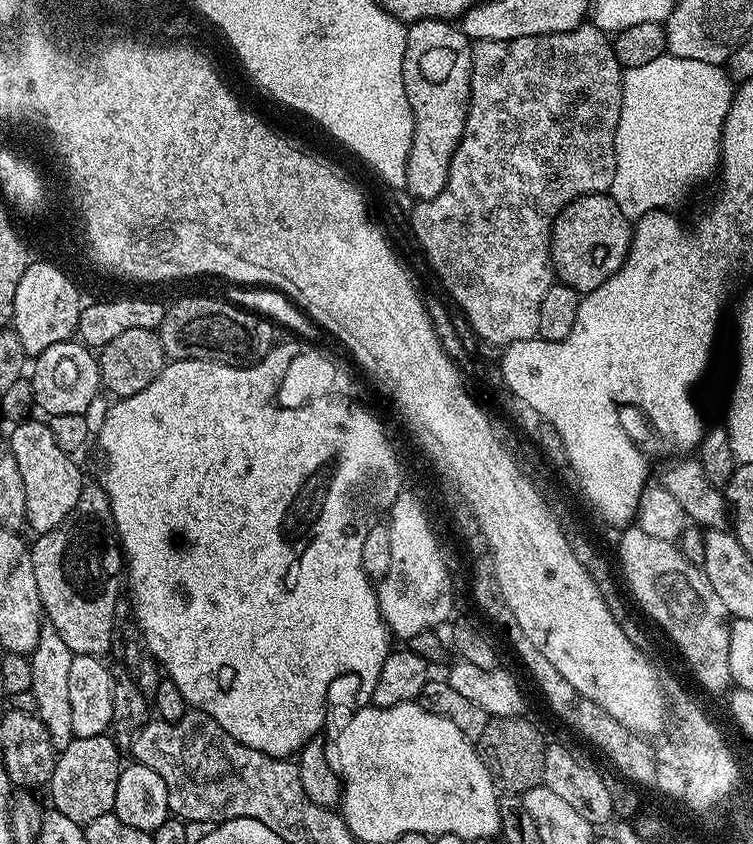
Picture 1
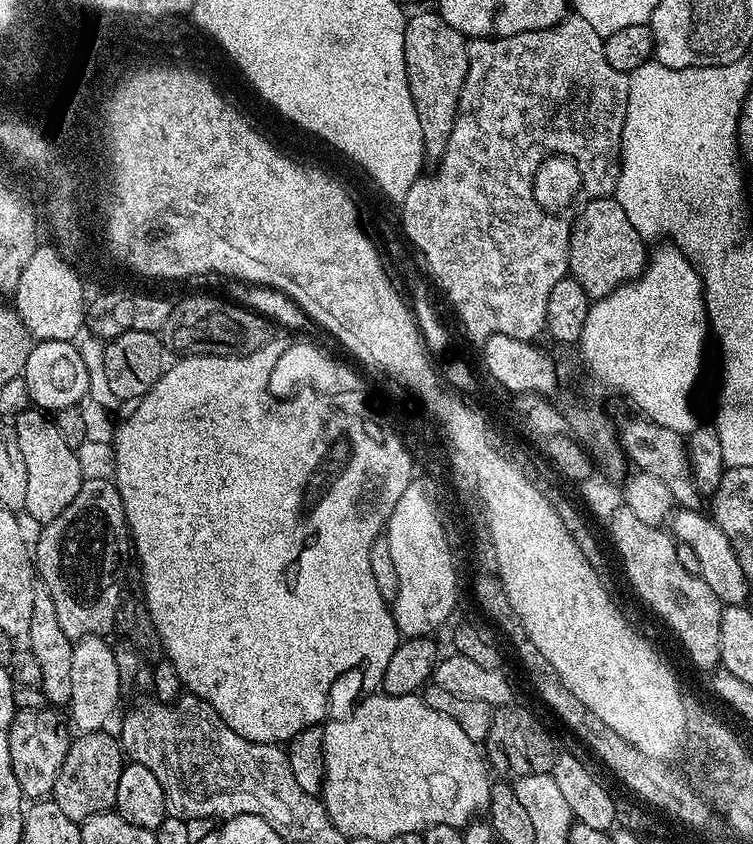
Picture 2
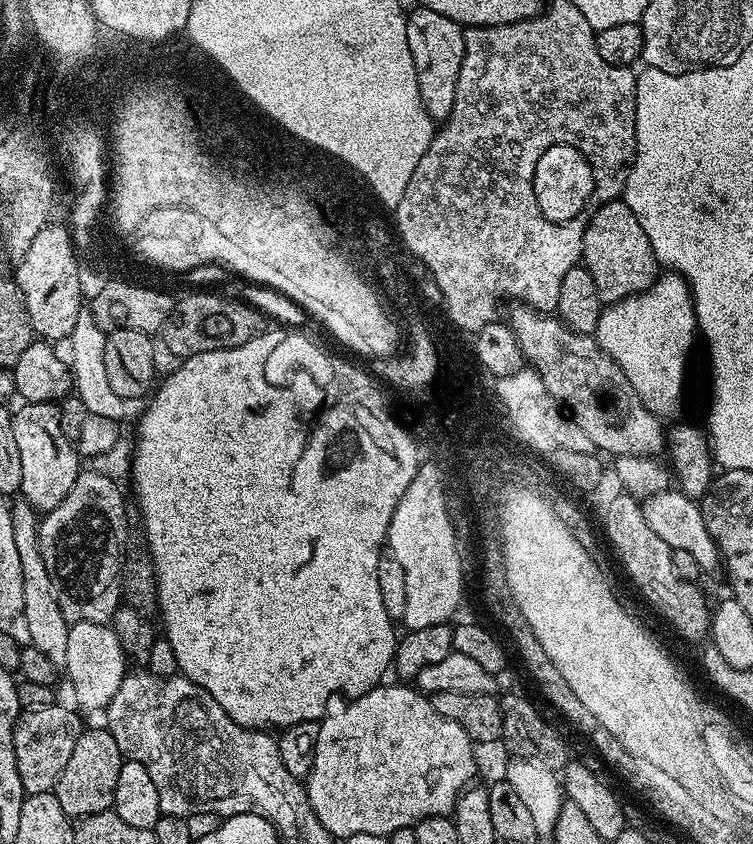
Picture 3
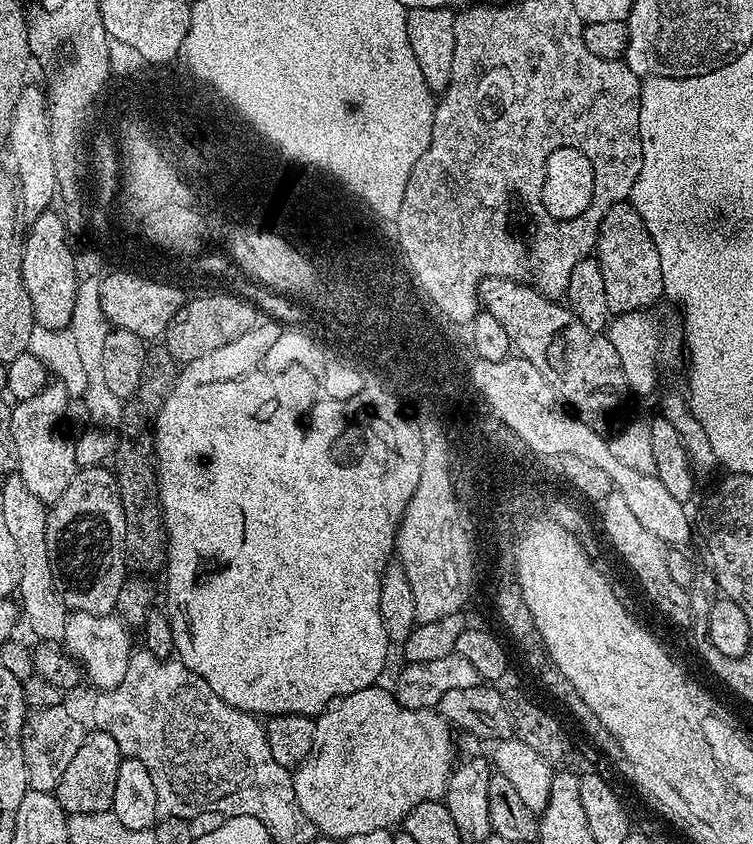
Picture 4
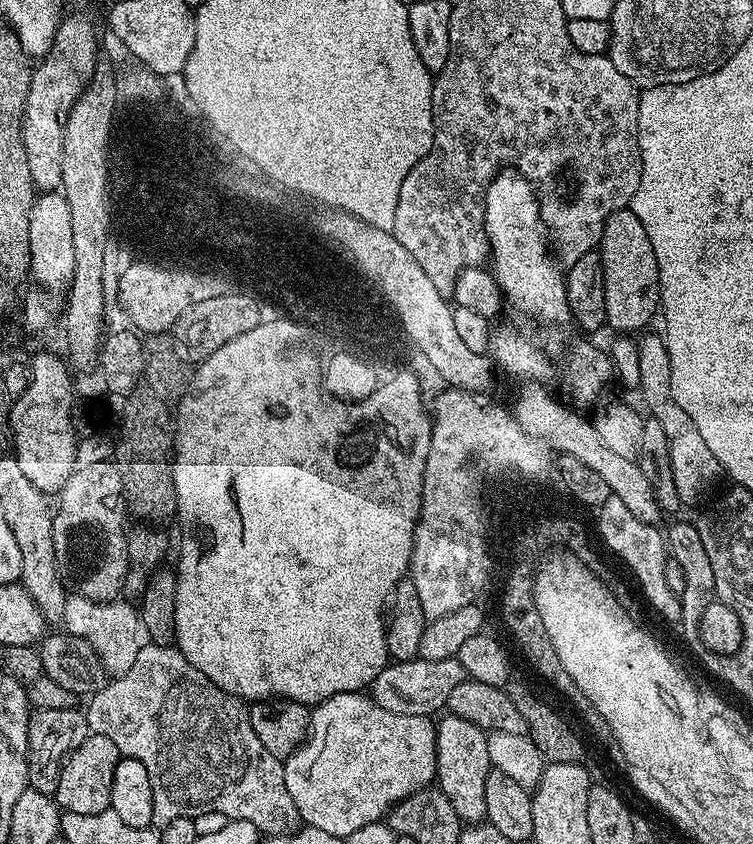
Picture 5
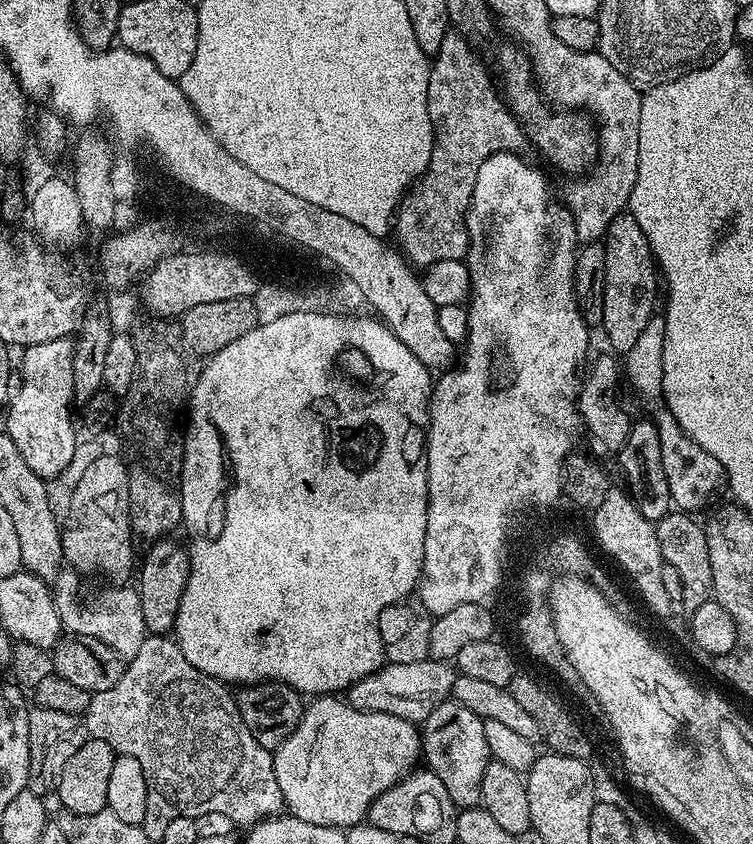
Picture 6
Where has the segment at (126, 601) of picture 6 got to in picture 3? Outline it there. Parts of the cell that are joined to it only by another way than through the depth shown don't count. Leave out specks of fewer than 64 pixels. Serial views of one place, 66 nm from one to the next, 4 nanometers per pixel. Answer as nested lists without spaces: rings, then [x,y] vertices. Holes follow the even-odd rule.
[[[78,622],[71,625],[66,638],[66,662],[63,671],[68,671],[72,692],[76,700],[88,712],[99,713],[107,708],[110,698],[118,694],[126,675],[124,648],[120,645],[122,636],[115,627],[94,622]],[[113,628],[113,629],[112,629]]]

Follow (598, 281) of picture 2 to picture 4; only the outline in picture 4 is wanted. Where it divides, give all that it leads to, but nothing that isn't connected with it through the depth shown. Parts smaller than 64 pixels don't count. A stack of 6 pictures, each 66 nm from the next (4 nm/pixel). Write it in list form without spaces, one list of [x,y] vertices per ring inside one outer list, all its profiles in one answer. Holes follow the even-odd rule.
[[[630,202],[610,206],[606,218],[600,223],[594,256],[600,261],[602,282],[606,282],[608,311],[613,317],[651,309],[651,304],[662,300],[662,258],[658,258],[658,246],[654,246],[654,238],[650,238],[650,230],[646,230],[642,214],[638,214]]]

